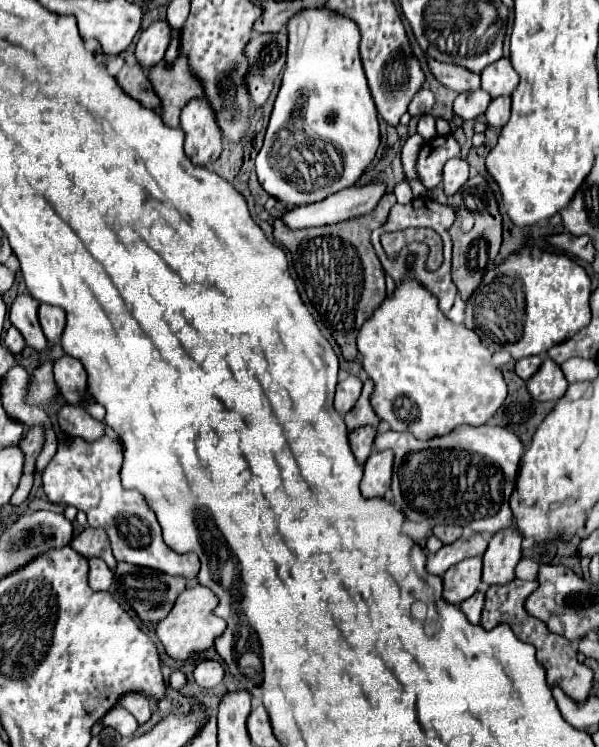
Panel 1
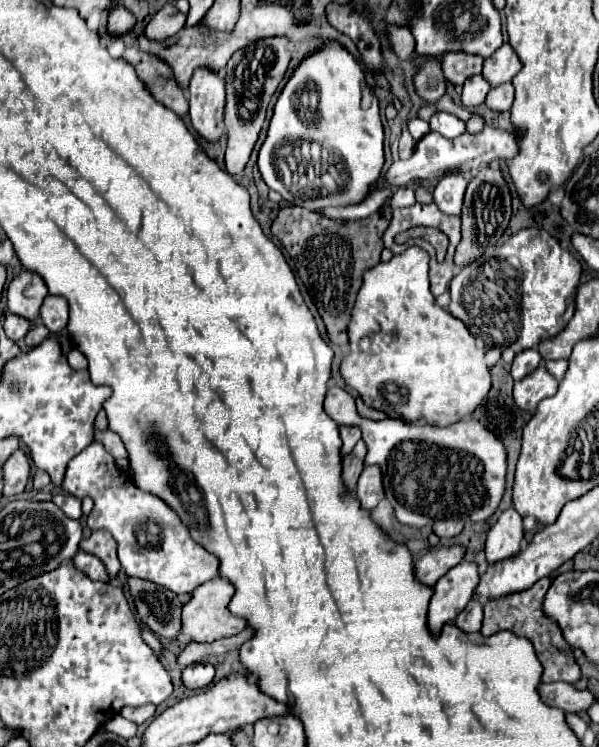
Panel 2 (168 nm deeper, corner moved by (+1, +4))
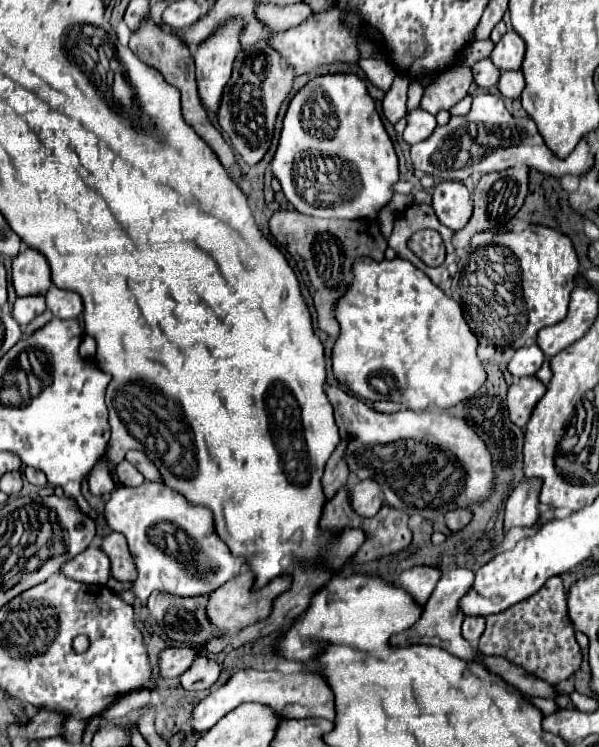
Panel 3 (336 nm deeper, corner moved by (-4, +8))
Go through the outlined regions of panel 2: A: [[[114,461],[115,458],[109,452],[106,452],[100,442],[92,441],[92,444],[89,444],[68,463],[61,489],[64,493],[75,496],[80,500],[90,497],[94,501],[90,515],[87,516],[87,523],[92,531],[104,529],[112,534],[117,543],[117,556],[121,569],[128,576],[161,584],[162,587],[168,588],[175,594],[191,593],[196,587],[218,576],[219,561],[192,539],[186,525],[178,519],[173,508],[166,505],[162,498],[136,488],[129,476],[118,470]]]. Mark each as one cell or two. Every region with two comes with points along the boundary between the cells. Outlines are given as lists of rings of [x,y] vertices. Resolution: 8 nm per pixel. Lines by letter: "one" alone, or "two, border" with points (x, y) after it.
A: one

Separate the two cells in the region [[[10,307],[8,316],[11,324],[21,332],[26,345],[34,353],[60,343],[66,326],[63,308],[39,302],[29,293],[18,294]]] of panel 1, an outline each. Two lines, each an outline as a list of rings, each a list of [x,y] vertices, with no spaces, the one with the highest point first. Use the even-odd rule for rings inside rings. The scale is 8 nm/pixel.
[[[29,293],[18,294],[8,311],[11,324],[21,332],[27,346],[34,353],[45,351],[49,345],[38,318],[39,305],[42,302],[35,300]]]
[[[42,303],[39,305],[38,318],[48,345],[60,343],[61,335],[65,331],[66,312],[60,306]]]

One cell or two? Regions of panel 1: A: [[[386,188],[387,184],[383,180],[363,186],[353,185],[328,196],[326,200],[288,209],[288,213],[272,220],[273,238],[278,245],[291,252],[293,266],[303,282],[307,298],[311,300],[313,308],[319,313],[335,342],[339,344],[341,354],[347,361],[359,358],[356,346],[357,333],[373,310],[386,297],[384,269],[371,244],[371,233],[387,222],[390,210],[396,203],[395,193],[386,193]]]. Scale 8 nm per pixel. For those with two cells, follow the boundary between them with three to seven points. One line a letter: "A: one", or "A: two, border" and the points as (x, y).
A: two, border (386, 194), (372, 211), (336, 223), (294, 228), (284, 223), (282, 217)

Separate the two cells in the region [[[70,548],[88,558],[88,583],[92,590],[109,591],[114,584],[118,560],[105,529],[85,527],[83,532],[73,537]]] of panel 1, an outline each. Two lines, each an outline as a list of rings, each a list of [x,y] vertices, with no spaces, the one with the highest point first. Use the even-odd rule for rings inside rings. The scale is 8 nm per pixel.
[[[85,527],[83,532],[73,537],[70,548],[84,558],[101,558],[112,571],[116,570],[118,560],[112,552],[110,540],[104,528]]]
[[[101,558],[88,559],[88,583],[92,590],[109,591],[114,584],[114,571]]]

